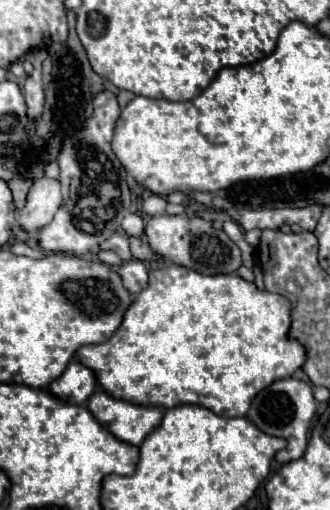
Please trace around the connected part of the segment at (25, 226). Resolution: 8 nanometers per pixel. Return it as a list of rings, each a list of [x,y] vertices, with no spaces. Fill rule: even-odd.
[[[40,178],[28,192],[26,206],[18,212],[18,224],[24,232],[38,232],[44,224],[50,224],[52,216],[62,204],[60,182],[52,178]]]

